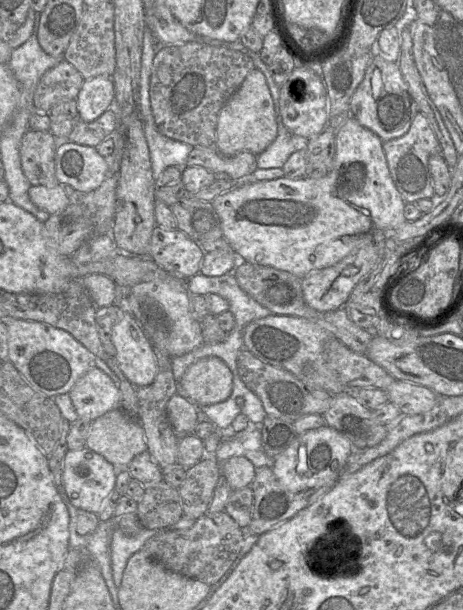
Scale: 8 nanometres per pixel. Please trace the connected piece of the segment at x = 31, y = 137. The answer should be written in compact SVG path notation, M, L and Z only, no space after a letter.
M28 129L22 137L20 160L22 171L33 186L59 184L55 175L58 139L50 132Z

